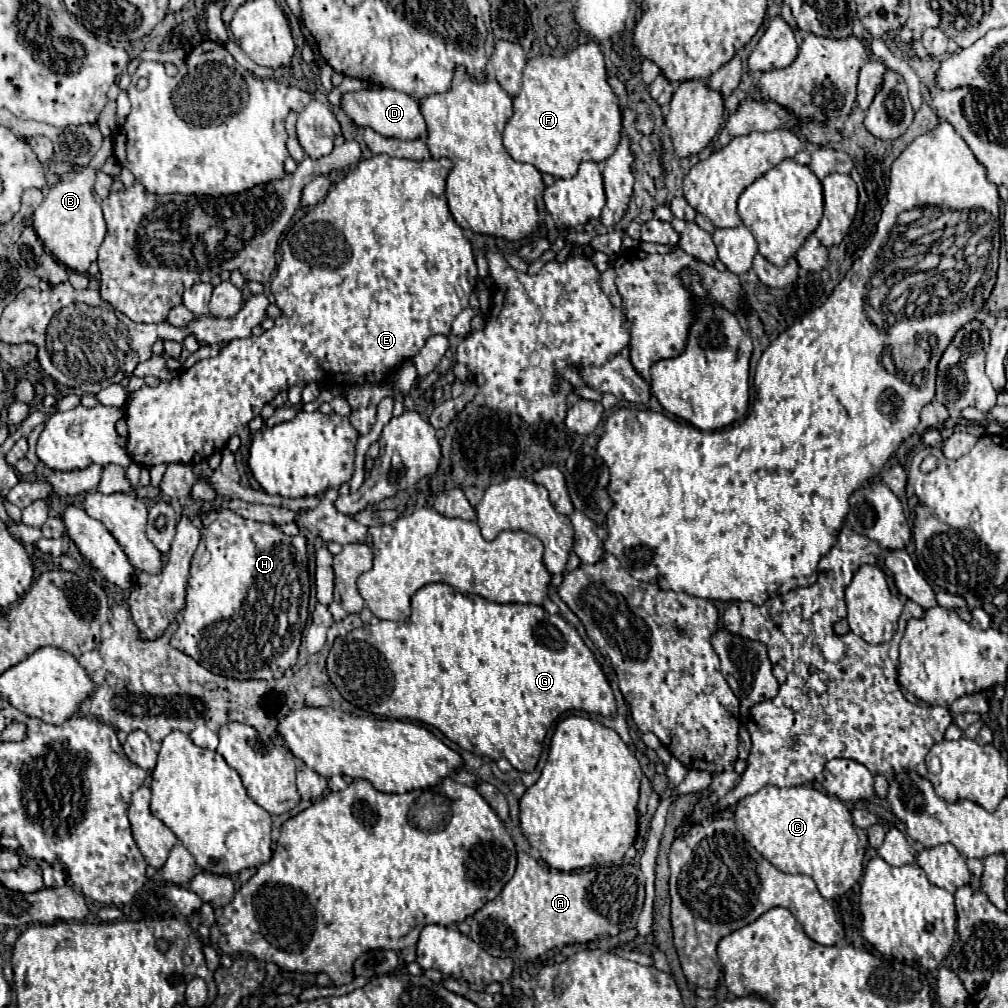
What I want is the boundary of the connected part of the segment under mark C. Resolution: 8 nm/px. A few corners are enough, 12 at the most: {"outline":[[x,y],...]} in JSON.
{"outline":[[814,787],[738,801],[744,839],[824,899],[864,869],[866,831]]}

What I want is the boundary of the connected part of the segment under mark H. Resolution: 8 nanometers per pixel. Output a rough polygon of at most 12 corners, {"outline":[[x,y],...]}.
{"outline":[[200,529],[172,647],[276,679],[308,621],[306,537]]}

